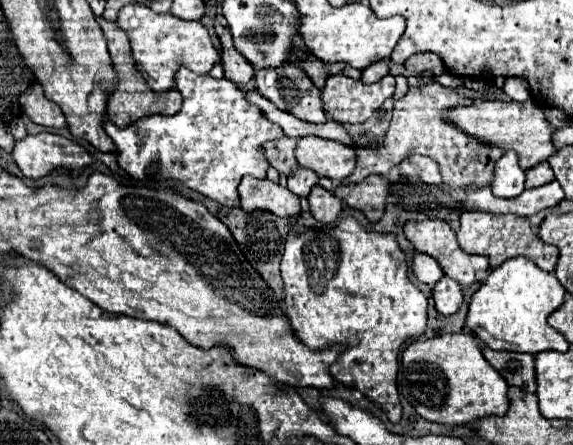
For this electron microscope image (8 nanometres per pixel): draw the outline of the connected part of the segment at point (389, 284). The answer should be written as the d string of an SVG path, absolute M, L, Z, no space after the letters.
M348 216L344 220L340 220L338 224L334 226L326 226L322 230L298 230L298 234L290 234L288 240L286 240L286 246L284 246L284 256L282 256L282 280L284 280L284 302L286 302L286 316L290 320L290 326L294 330L294 336L304 344L308 346L310 350L324 350L324 348L330 348L330 346L340 346L342 348L342 354L338 356L338 362L334 362L330 366L330 374L334 380L342 382L344 386L352 386L352 388L358 388L364 396L368 396L370 400L374 400L376 404L382 406L382 410L388 414L388 420L392 424L400 422L402 418L402 406L400 406L400 400L398 400L398 390L396 390L396 374L398 374L398 354L400 354L400 348L402 344L408 340L408 338L414 338L414 336L420 336L424 330L426 330L426 296L408 280L406 272L408 272L408 264L406 264L406 256L404 252L398 248L398 242L392 234L378 234L378 232L366 232L358 220L354 216Z

